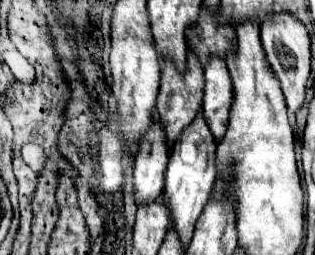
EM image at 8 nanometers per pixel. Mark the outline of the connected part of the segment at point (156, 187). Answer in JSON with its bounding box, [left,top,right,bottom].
[134,117,166,209]

